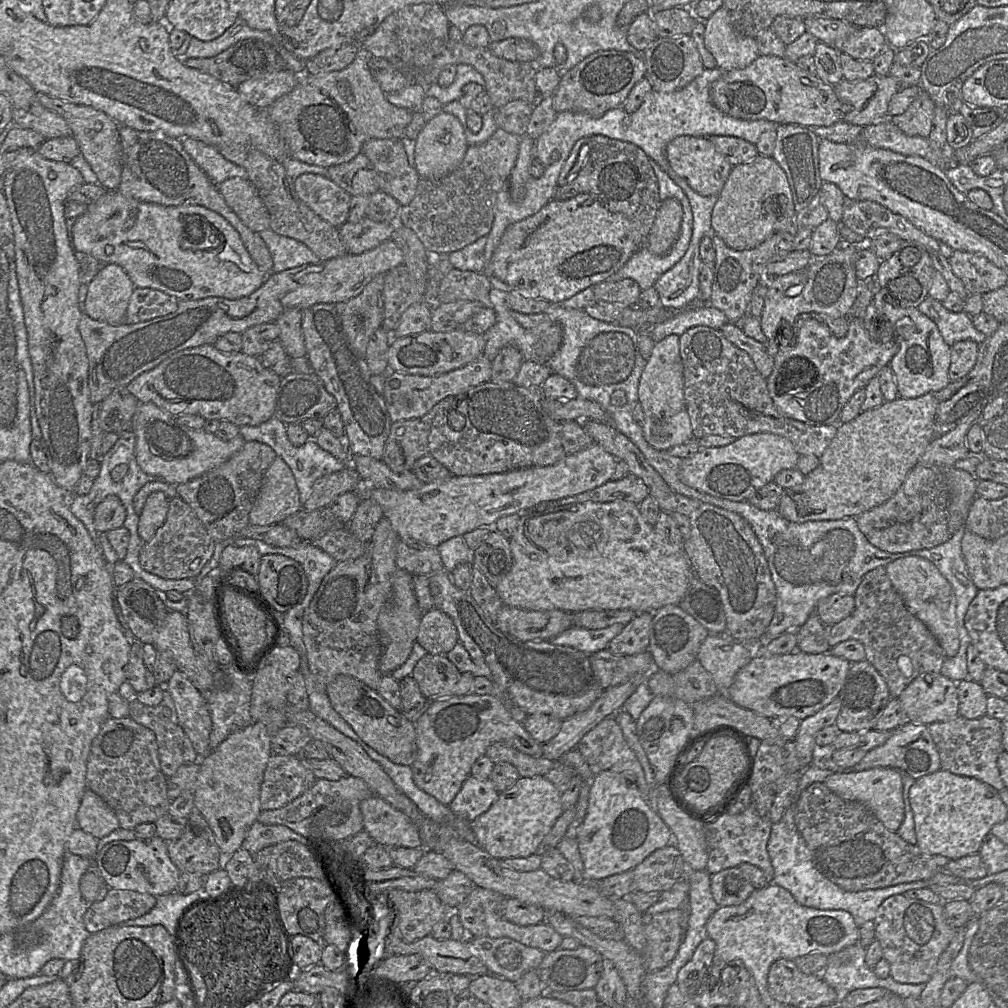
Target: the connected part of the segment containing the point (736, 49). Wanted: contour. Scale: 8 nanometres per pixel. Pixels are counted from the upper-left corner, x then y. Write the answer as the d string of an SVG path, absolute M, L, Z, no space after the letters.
M723 6L706 21L704 44L722 71L741 69L760 56L756 38L739 32L731 20L731 12Z

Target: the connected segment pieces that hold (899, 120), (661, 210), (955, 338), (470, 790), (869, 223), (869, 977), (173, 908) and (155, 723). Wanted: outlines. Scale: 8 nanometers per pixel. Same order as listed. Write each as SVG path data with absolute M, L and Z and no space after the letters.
M922 89L904 113L887 118L907 136L928 138L932 130L935 107L929 94Z
M676 198L660 203L646 242L651 253L665 255L670 251L679 237L682 217L683 208Z
M927 297L917 308L937 325L949 347L963 340L972 340L980 345L987 338L974 327L971 316L963 311L951 312L944 308L941 302L930 297Z
M470 775L448 807L456 817L473 822L492 806L498 794L490 779L479 780Z
M845 197L843 216L841 223L843 226L848 227L854 233L860 235L866 241L871 241L883 234L893 234L899 237L902 241L916 242L924 246L929 253L934 269L939 272L945 279L950 292L956 293L963 300L967 300L969 293L964 287L961 280L954 275L951 270L949 260L947 260L939 251L940 242L936 239L926 235L921 229L915 227L905 217L893 213L886 207L873 201L855 201Z
M860 942L831 954L826 968L819 974L837 993L837 1004L853 990L860 988L885 988L901 998L919 998L925 984L904 984L891 976L879 978L866 964L866 948Z
M196 891L191 894L182 895L177 892L160 895L156 898L155 906L145 915L128 920L119 926L153 926L162 925L165 929L173 935L178 924L179 916L182 916L184 910L205 897L203 891Z
M165 691L162 702L154 707L144 705L136 698L130 697L129 718L154 732L158 746L160 768L167 778L173 776L180 766L193 764L198 759L198 754L192 742L178 722L175 704L169 692Z

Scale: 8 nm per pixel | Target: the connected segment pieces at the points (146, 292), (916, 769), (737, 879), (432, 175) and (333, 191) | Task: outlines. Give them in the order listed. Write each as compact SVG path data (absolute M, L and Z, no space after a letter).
M135 287L126 311L125 323L135 324L162 317L177 309L179 300L152 288Z
M912 722L902 724L892 732L883 745L868 751L859 763L853 767L845 768L845 771L841 773L856 773L873 768L900 769L915 780L940 770L939 753L927 726Z
M739 867L727 868L711 875L711 892L720 907L740 905L755 890Z
M446 112L426 122L415 141L415 169L420 178L430 180L442 179L455 171L462 163L469 147L460 121Z
M304 173L292 184L297 197L331 226L339 228L347 221L351 195L330 179Z

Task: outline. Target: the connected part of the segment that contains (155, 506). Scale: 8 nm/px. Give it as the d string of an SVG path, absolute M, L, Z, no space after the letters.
M161 491L151 493L139 515L138 534L146 542L164 524L169 508L169 499Z

